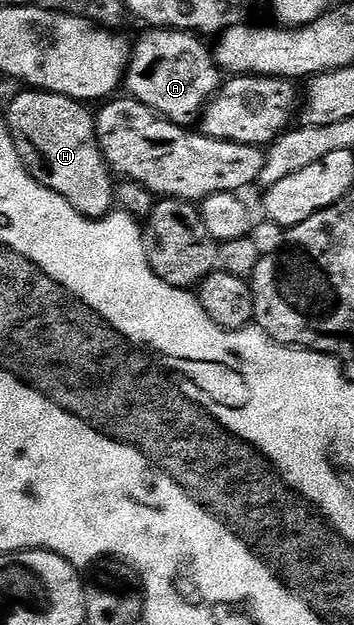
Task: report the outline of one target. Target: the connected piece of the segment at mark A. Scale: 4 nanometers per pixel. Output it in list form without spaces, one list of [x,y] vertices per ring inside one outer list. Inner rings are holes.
[[[154,28],[142,32],[133,42],[133,57],[125,79],[126,93],[156,114],[186,127],[187,122],[194,118],[196,121],[200,111],[221,89],[221,71],[215,65],[214,53],[208,47],[206,50],[194,34]]]

